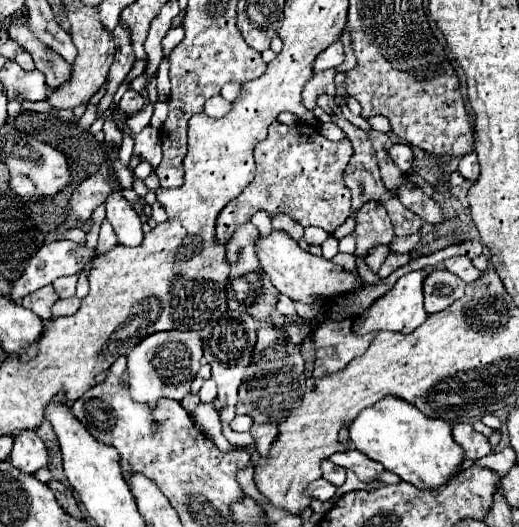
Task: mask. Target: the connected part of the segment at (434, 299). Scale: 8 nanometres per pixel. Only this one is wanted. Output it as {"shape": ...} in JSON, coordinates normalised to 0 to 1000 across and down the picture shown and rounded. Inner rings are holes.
{"shape":[[[836,512],[817,531],[817,584],[825,596],[863,584],[894,562],[898,539],[863,512]]]}

